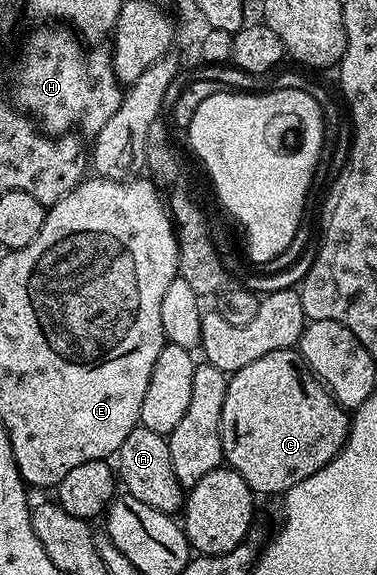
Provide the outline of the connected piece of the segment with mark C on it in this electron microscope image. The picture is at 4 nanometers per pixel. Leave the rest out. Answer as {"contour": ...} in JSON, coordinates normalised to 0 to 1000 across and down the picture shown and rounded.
{"contour":[[[788,609],[724,610],[700,621],[690,621],[690,628],[668,628],[668,635],[647,635],[647,642],[623,645],[607,654],[594,683],[594,711],[584,725],[589,795],[615,817],[637,823],[637,830],[647,830],[647,837],[663,845],[676,863],[729,861],[729,864],[737,864],[764,850],[775,850],[775,843],[785,843],[785,837],[806,837],[806,830],[828,830],[828,823],[838,823],[859,809],[870,809],[870,802],[881,802],[881,795],[891,795],[897,783],[915,774],[918,755],[926,750],[928,729],[923,727],[920,710],[905,708],[883,687],[833,657],[833,647],[814,638]]]}

